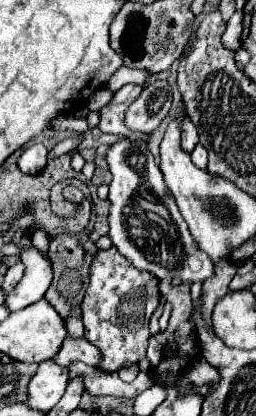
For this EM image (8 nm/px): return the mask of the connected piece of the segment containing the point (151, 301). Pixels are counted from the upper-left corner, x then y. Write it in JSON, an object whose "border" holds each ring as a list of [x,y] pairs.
{"border":[[[115,246],[99,250],[91,264],[91,282],[83,298],[83,322],[85,338],[95,344],[101,354],[101,370],[117,372],[123,364],[137,364],[145,358],[149,340],[149,318],[159,306],[159,280],[153,274],[137,270],[127,258],[123,258]]]}

